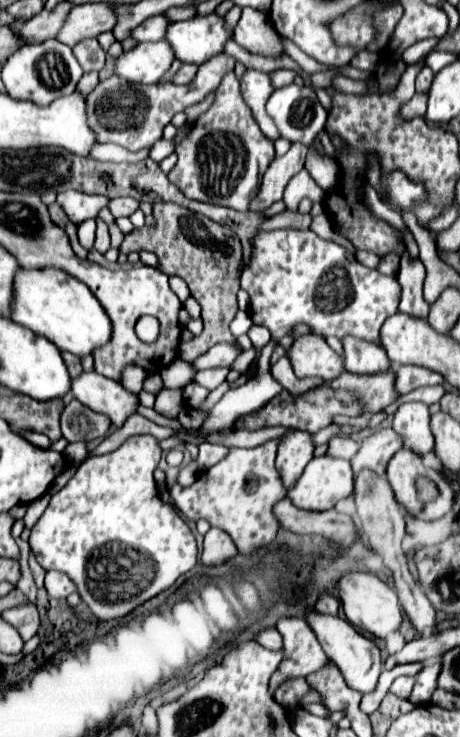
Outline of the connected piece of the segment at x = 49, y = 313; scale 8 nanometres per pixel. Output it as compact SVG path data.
M40 268L16 272L12 296L12 320L24 328L30 328L36 336L48 338L60 350L68 350L76 356L92 354L96 346L102 346L110 340L112 324L104 308L90 292L86 284L60 272L58 268Z

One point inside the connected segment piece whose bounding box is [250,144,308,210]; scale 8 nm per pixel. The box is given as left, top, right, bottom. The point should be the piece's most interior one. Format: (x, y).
(282, 169)

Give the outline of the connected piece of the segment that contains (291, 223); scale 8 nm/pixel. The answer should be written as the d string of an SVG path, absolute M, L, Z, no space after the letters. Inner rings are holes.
M280 212L260 226L260 232L264 230L276 230L276 228L310 228L310 216L300 212Z

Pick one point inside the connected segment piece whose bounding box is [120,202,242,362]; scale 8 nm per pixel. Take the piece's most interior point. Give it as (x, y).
(184, 242)

